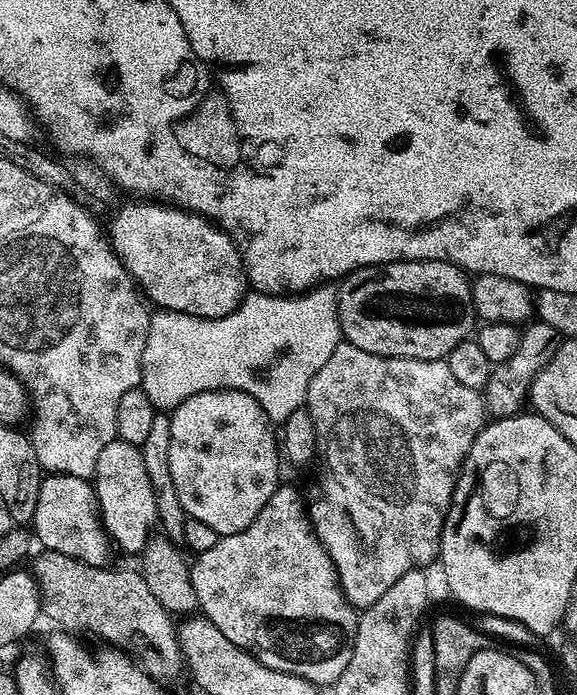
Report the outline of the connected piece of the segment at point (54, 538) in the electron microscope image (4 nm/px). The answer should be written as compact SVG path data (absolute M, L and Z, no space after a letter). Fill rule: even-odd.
M48 474L43 477L42 487L38 490L35 528L35 539L40 539L49 552L73 556L83 564L95 568L103 568L109 563L108 533L104 531L97 505L90 495L89 485L82 478L63 474ZM67 492L69 496L64 496Z

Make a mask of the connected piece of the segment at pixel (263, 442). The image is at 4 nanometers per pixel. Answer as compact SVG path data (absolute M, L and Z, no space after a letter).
M222 388L218 392L194 394L190 398L183 400L177 408L171 409L170 415L172 417L170 422L170 474L172 475L174 490L178 494L178 502L181 508L191 519L206 522L206 526L210 526L210 530L214 530L221 537L238 534L242 530L246 530L246 526L250 526L250 522L254 522L254 518L258 518L258 510L262 510L262 506L266 506L266 502L270 502L270 494L274 494L274 490L282 480L282 477L280 477L282 452L278 447L277 433L276 436L272 433L272 428L274 428L273 421L269 420L259 402L254 398L250 398L250 394L230 390L229 388Z

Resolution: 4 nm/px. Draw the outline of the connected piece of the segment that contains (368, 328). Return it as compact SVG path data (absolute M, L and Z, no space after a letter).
M396 260L392 264L374 264L348 273L342 284L348 287L349 296L348 312L346 308L342 320L343 339L370 354L401 356L407 360L444 360L458 342L473 335L478 324L469 277L445 260Z

